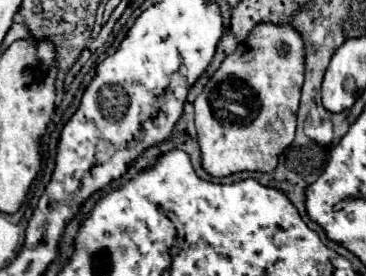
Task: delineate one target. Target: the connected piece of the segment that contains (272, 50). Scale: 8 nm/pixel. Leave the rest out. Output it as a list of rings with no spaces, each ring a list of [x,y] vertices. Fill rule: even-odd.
[[[262,22],[260,26],[256,26],[252,30],[252,34],[248,34],[246,42],[242,42],[230,56],[224,58],[224,62],[220,64],[220,68],[214,72],[214,76],[208,80],[208,84],[204,86],[204,90],[200,92],[200,96],[194,100],[194,112],[196,112],[196,130],[198,130],[198,142],[200,142],[200,150],[202,150],[202,166],[206,168],[208,174],[212,176],[230,176],[234,172],[242,172],[242,170],[252,170],[252,172],[272,172],[278,164],[278,156],[284,152],[284,148],[290,146],[290,142],[294,140],[294,130],[296,130],[296,110],[298,110],[298,102],[300,102],[300,90],[302,90],[302,82],[304,82],[304,40],[300,36],[300,32],[294,26],[280,26],[280,24],[272,24],[272,22]]]

